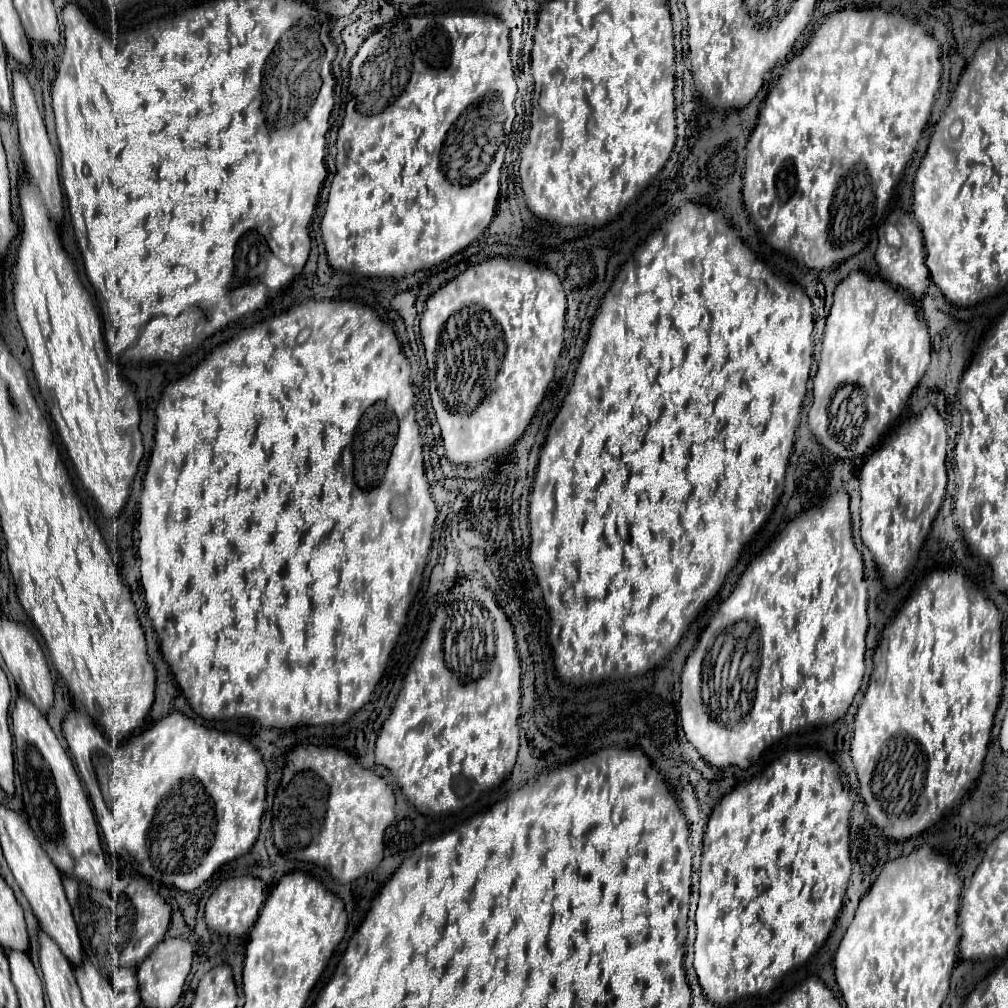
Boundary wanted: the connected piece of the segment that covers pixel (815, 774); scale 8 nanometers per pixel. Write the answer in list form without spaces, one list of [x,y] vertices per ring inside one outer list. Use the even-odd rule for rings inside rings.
[[[786,752],[782,758],[776,758],[765,769],[749,782],[737,785],[726,794],[716,808],[712,810],[712,816],[708,820],[708,828],[704,832],[704,844],[702,844],[702,868],[700,868],[700,898],[696,908],[696,940],[694,940],[694,970],[698,976],[698,982],[704,990],[704,996],[708,1002],[718,1006],[728,1006],[742,996],[748,994],[768,994],[774,990],[782,978],[796,968],[798,964],[804,964],[812,954],[816,954],[822,944],[826,942],[838,912],[844,904],[844,894],[848,888],[848,880],[852,874],[852,860],[850,860],[850,786],[840,772],[840,768],[830,760],[826,752]]]

